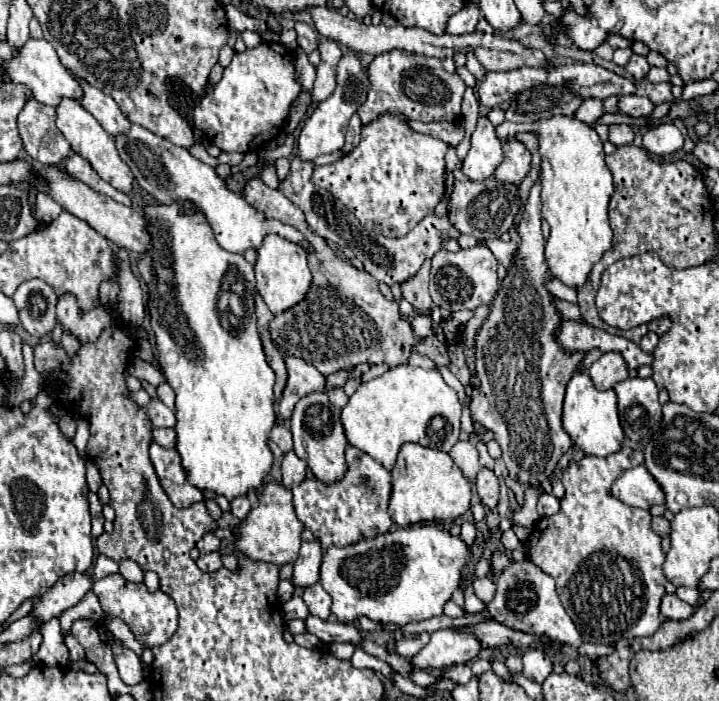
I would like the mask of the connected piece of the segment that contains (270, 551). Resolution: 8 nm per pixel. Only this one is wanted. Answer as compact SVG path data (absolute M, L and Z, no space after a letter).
M268 482L258 498L258 506L254 506L248 516L234 528L236 540L234 550L242 556L248 556L250 560L262 560L276 566L294 564L300 550L300 534L304 526L298 522L294 504L292 504L292 492L284 488L278 482Z

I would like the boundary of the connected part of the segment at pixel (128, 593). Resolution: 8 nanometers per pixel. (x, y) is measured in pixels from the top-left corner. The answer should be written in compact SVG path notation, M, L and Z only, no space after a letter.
M114 574L98 580L94 584L94 594L102 604L102 610L122 618L132 628L132 632L136 634L138 642L144 648L154 648L164 644L178 628L178 612L176 612L174 600L160 590L148 592L144 584L130 584L120 574Z

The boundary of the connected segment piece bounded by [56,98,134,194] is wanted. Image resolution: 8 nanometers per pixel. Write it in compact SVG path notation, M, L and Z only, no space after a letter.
M64 98L56 106L56 126L64 134L64 138L72 146L72 150L76 154L84 156L92 164L92 168L98 172L98 176L102 180L106 180L108 184L112 184L116 190L122 190L126 194L130 192L132 180L134 180L130 168L120 160L120 156L116 152L116 146L114 146L114 138L104 132L104 128L98 124L98 120L88 110L84 110L76 100Z

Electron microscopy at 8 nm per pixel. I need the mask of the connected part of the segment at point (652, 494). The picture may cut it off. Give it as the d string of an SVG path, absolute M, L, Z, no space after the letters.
M644 466L626 470L610 488L612 496L634 508L664 504L664 494Z

